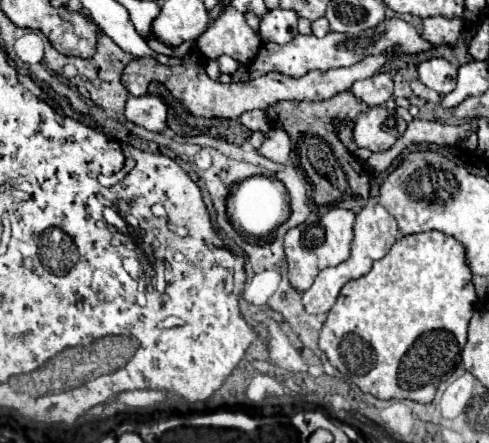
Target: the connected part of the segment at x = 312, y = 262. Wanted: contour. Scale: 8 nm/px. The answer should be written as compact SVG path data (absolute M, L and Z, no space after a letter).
M330 206L318 220L318 216L310 214L308 220L296 228L290 228L284 236L284 252L288 262L288 280L292 288L298 292L304 292L312 286L316 274L324 268L338 266L340 262L348 260L350 256L350 242L354 238L352 226L354 226L356 214L352 210L344 210L338 206Z

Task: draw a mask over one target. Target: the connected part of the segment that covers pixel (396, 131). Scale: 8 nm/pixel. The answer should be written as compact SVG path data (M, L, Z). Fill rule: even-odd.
M374 106L366 114L358 116L354 126L354 140L360 148L368 148L370 152L384 152L390 146L394 146L394 142L406 132L406 126L408 124L394 110L388 110L384 106Z

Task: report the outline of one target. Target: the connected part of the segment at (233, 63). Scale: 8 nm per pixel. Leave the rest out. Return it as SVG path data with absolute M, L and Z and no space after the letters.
M227 55L220 56L217 59L217 62L221 73L228 75L234 74L237 71L237 69L241 66L241 64L238 61L234 60L233 58Z

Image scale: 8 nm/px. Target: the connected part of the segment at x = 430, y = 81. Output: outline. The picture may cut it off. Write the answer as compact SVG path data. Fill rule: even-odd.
M430 58L418 64L418 80L438 94L448 94L454 90L456 74L458 70L444 58Z

